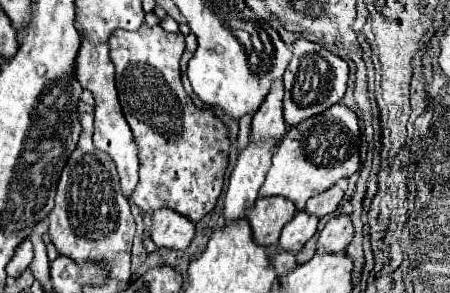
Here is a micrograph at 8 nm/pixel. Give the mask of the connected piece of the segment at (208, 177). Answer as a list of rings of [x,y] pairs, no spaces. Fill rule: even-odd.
[[[141,25],[137,31],[117,29],[109,37],[111,61],[115,63],[115,85],[119,91],[119,101],[123,115],[133,131],[135,143],[139,147],[139,183],[131,195],[131,201],[145,213],[157,207],[171,207],[189,221],[197,223],[209,211],[213,211],[217,197],[223,187],[223,175],[227,169],[229,137],[227,127],[213,115],[211,109],[197,109],[191,97],[185,93],[181,83],[179,59],[185,51],[185,37],[181,33],[167,33],[161,25]]]

